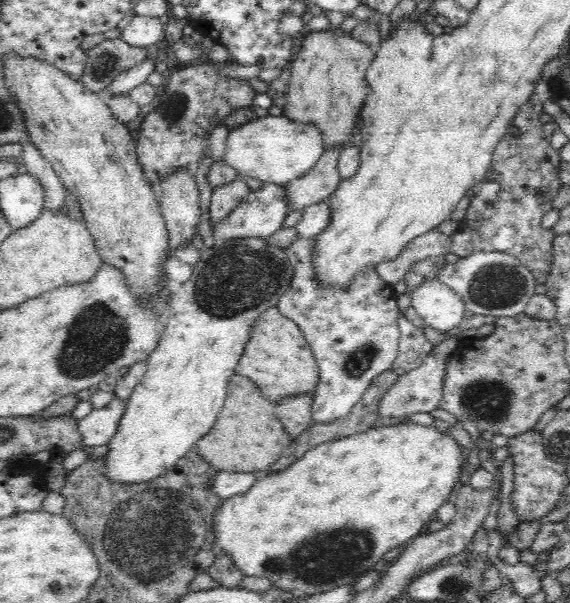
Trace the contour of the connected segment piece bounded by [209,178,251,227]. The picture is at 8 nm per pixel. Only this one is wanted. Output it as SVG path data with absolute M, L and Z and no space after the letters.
M241 178L219 186L213 191L209 213L211 227L220 222L228 213L232 212L251 193L248 183L241 180Z

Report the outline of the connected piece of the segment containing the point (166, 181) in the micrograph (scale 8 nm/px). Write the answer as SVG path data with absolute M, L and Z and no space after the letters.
M180 169L159 180L160 210L170 233L168 256L172 256L180 244L192 243L196 232L198 234L200 192L194 175Z

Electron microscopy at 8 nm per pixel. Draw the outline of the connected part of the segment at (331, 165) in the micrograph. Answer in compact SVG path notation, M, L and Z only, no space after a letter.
M350 142L325 148L318 162L302 178L285 184L290 211L304 210L312 204L321 204L337 190L341 181L338 159L347 146L350 146Z

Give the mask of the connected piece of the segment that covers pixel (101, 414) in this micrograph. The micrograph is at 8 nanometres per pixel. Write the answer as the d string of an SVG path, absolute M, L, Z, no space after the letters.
M114 397L107 406L92 409L88 415L79 420L77 429L82 436L84 447L108 444L117 431L126 403L127 400Z

